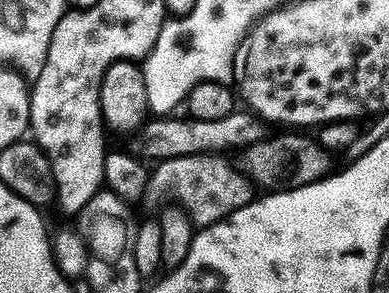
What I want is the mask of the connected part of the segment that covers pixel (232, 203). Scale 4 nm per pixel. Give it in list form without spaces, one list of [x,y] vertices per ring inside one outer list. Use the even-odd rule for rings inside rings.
[[[196,154],[195,156],[177,156],[171,160],[163,160],[150,173],[150,188],[163,188],[166,192],[174,192],[181,207],[186,209],[195,225],[205,226],[215,224],[217,220],[224,220],[231,216],[240,206],[248,206],[256,196],[256,185],[253,180],[237,163],[229,164],[227,157],[222,154]]]

